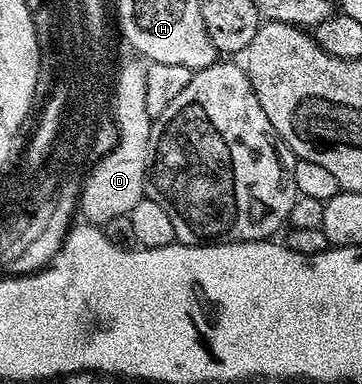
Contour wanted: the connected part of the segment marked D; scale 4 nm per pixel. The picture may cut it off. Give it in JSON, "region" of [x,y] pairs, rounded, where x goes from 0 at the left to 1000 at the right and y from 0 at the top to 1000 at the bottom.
{"region":[[[331,164],[320,185],[320,232],[309,250],[309,286],[326,333],[323,380],[271,417],[224,484],[218,557],[238,581],[282,594],[320,568],[343,570],[406,505],[406,466],[417,419],[425,310],[406,292],[403,164]]]}

